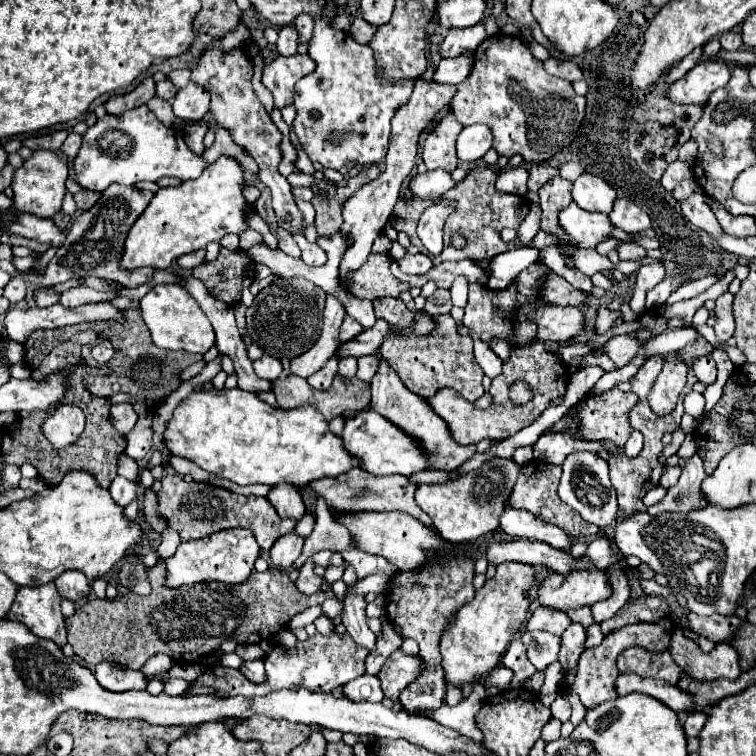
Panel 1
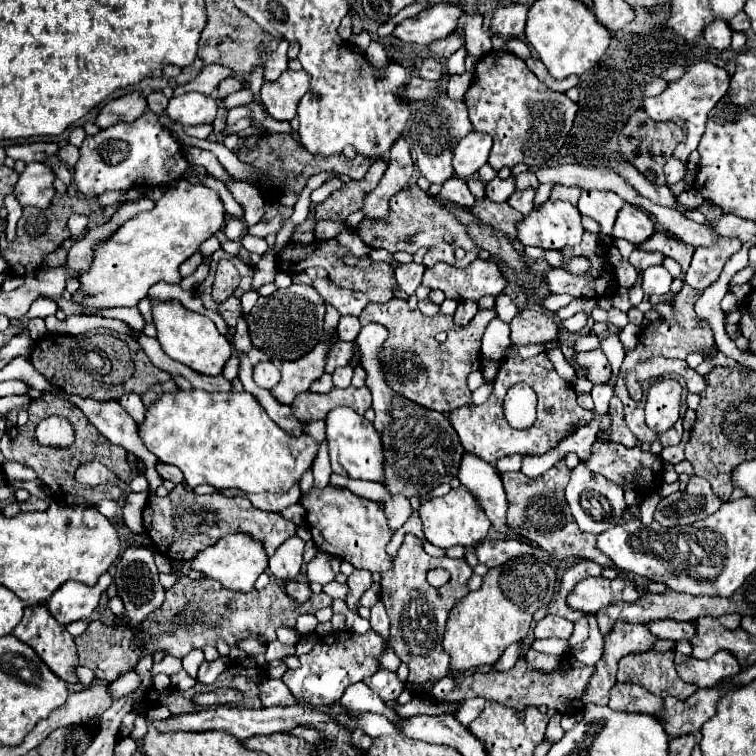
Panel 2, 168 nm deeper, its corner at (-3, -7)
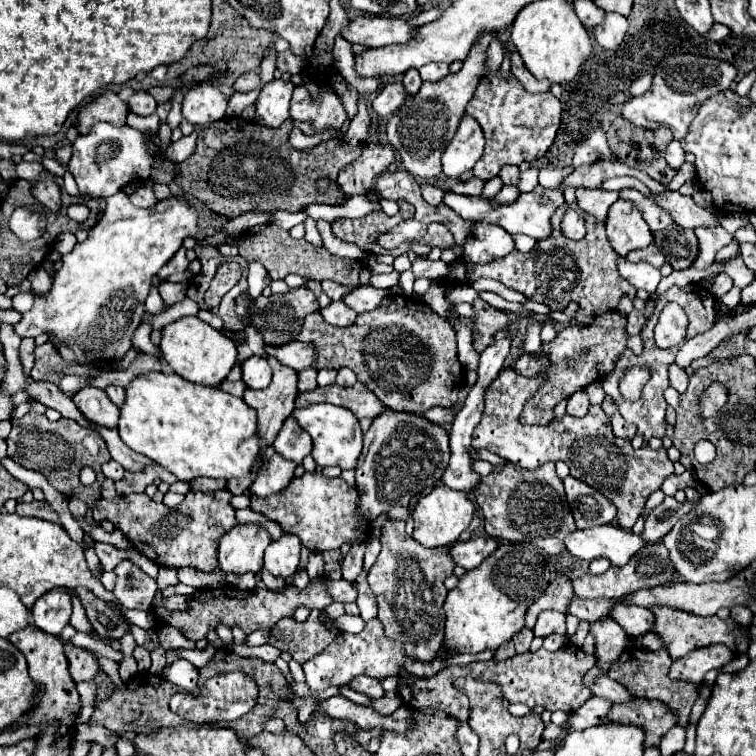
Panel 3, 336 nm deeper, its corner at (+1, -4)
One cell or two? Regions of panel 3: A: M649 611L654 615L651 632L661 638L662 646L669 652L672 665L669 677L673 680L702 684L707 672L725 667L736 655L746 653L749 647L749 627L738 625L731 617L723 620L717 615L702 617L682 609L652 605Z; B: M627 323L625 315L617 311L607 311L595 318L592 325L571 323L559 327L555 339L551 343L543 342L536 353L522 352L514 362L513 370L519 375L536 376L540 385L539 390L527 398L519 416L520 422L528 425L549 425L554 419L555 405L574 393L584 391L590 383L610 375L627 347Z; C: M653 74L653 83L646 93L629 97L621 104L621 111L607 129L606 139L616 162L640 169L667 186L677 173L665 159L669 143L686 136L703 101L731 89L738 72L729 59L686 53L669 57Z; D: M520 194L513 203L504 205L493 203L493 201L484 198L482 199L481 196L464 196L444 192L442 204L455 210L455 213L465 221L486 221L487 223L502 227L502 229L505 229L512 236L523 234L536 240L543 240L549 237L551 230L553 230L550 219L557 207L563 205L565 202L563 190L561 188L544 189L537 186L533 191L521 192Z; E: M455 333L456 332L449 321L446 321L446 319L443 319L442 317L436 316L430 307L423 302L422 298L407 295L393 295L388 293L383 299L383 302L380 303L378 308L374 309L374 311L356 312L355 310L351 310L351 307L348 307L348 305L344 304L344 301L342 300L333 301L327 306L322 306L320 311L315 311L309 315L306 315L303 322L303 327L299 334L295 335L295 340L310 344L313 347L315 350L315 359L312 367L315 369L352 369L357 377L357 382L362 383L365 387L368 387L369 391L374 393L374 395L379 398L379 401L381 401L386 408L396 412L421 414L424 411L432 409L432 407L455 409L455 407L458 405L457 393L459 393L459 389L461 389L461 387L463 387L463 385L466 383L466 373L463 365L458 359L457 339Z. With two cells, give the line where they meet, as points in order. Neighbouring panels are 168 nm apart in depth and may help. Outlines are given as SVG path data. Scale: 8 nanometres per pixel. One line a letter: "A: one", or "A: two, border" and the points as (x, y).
A: two, border (734, 655), (724, 644), (711, 643), (672, 660)
B: two, border (529, 354), (543, 355), (548, 360), (548, 363), (536, 375)
C: two, border (617, 114), (643, 128), (655, 130), (660, 126), (666, 126), (673, 138)
D: one
E: two, border (320, 311), (320, 314), (327, 322), (340, 327), (351, 324), (358, 312)

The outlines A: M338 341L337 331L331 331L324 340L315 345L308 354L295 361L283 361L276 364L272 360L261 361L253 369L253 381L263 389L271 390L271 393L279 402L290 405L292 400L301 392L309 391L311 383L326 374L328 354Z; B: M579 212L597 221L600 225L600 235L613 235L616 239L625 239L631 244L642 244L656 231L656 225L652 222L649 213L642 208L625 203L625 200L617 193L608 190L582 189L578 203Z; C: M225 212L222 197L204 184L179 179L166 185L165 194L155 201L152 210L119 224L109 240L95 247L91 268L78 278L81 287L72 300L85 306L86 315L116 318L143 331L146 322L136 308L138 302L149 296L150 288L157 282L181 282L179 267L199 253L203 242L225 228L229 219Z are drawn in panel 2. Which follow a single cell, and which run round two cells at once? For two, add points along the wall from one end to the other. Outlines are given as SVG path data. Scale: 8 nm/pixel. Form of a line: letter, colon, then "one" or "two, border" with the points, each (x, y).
A: two, border (279, 364), (280, 377), (270, 389)
B: two, border (625, 204), (618, 210), (611, 230), (612, 233)
C: two, border (135, 307), (133, 305), (103, 307), (97, 313)

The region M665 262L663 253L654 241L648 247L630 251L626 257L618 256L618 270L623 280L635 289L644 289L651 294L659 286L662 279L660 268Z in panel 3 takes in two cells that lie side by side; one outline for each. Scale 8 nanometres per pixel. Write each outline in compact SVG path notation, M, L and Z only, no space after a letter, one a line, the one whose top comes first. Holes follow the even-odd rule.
M655 241L648 247L630 251L626 257L627 261L632 261L633 263L647 262L657 269L660 269L661 266L663 266L663 264L666 262L663 253L659 251Z
M618 256L618 270L623 280L628 281L635 289L654 293L662 279L661 270L647 262L633 263L626 258Z

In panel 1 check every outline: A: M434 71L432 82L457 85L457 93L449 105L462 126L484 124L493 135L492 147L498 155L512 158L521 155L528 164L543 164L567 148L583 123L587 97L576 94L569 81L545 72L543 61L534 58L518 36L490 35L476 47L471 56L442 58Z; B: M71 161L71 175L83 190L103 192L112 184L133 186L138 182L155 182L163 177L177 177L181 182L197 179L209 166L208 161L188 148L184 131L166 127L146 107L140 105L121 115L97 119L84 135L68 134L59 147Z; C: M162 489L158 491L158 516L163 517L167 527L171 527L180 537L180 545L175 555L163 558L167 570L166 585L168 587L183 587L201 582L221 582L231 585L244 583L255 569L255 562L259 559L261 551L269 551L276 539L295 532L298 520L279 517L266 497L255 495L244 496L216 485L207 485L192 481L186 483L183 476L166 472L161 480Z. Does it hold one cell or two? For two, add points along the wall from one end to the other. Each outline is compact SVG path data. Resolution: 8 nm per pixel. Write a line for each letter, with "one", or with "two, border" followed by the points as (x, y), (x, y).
A: two, border (472, 55), (472, 65), (469, 73), (457, 86)
B: two, border (82, 135), (81, 144), (71, 161)
C: two, border (181, 542), (200, 538), (224, 528), (242, 527), (247, 528), (251, 532), (261, 550)

